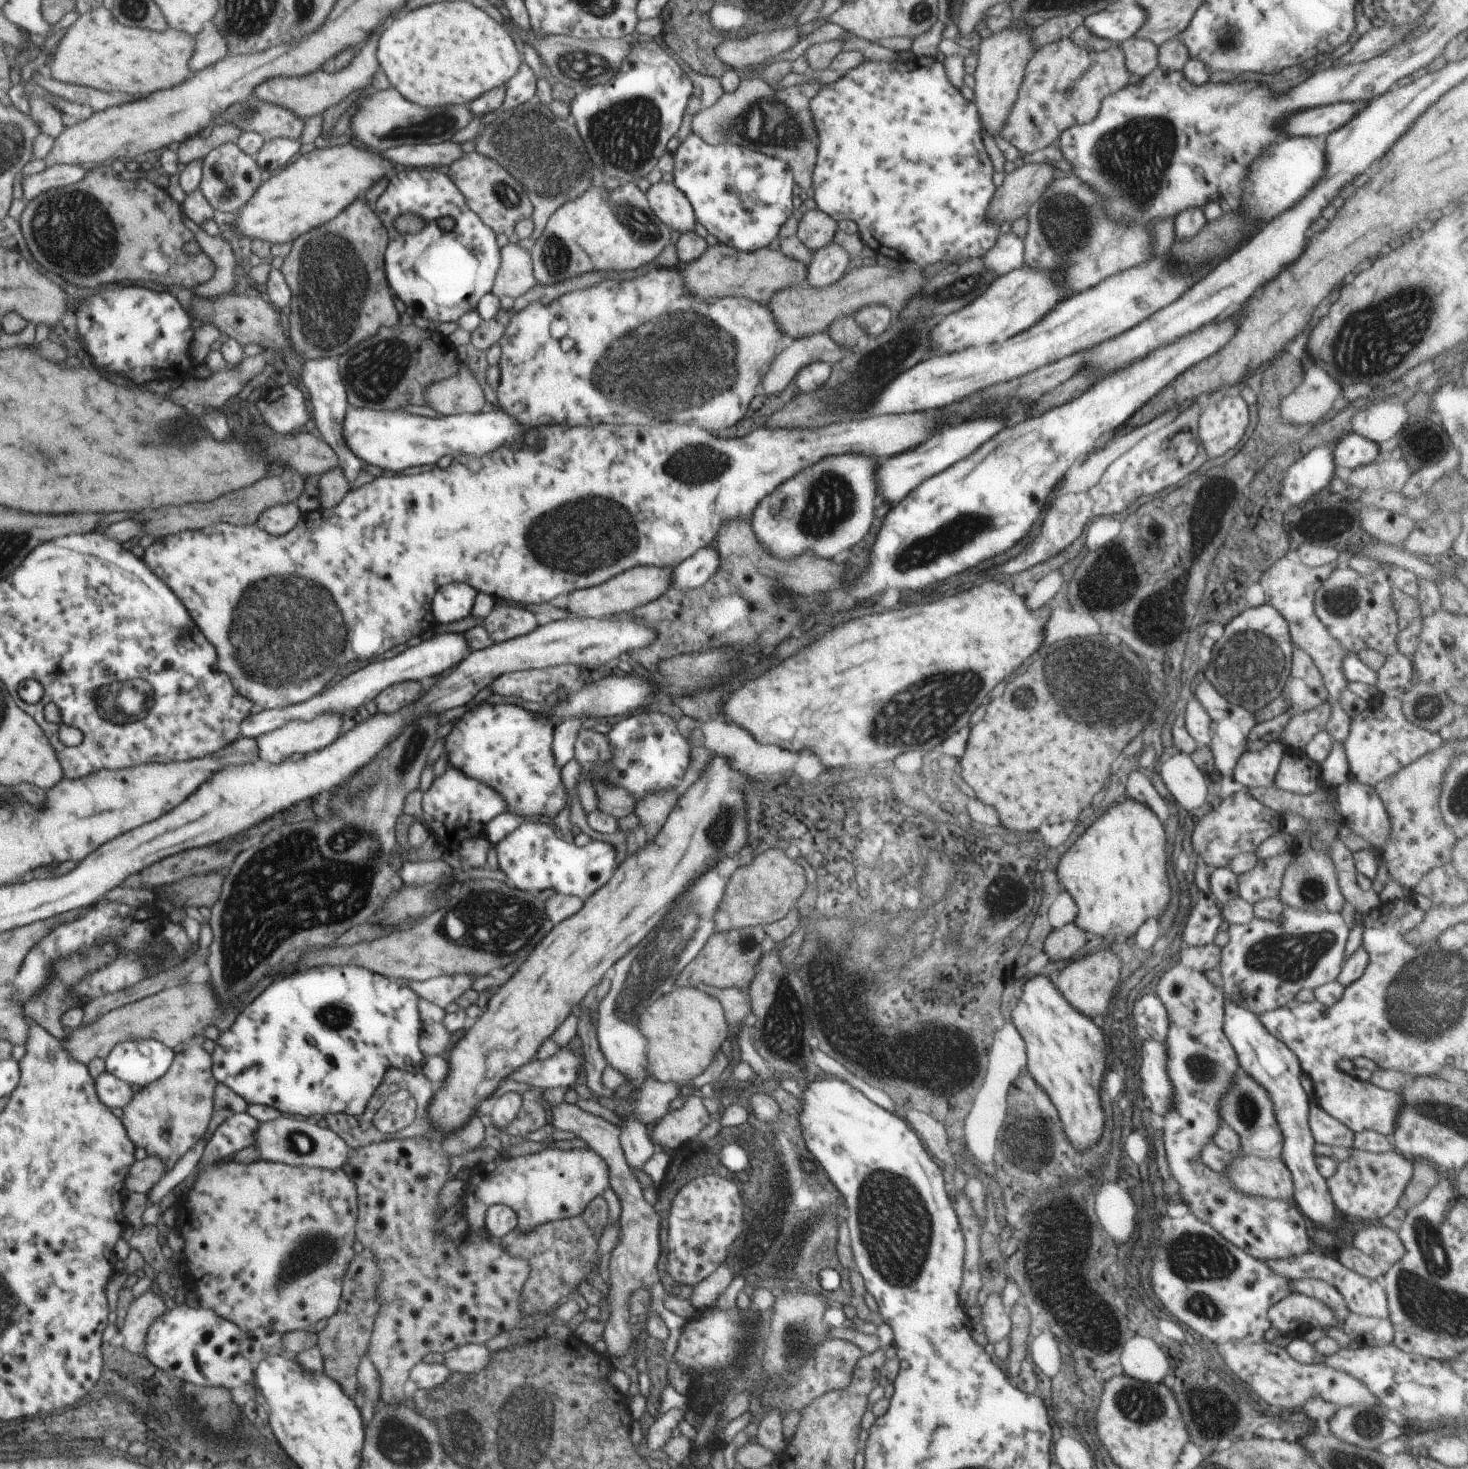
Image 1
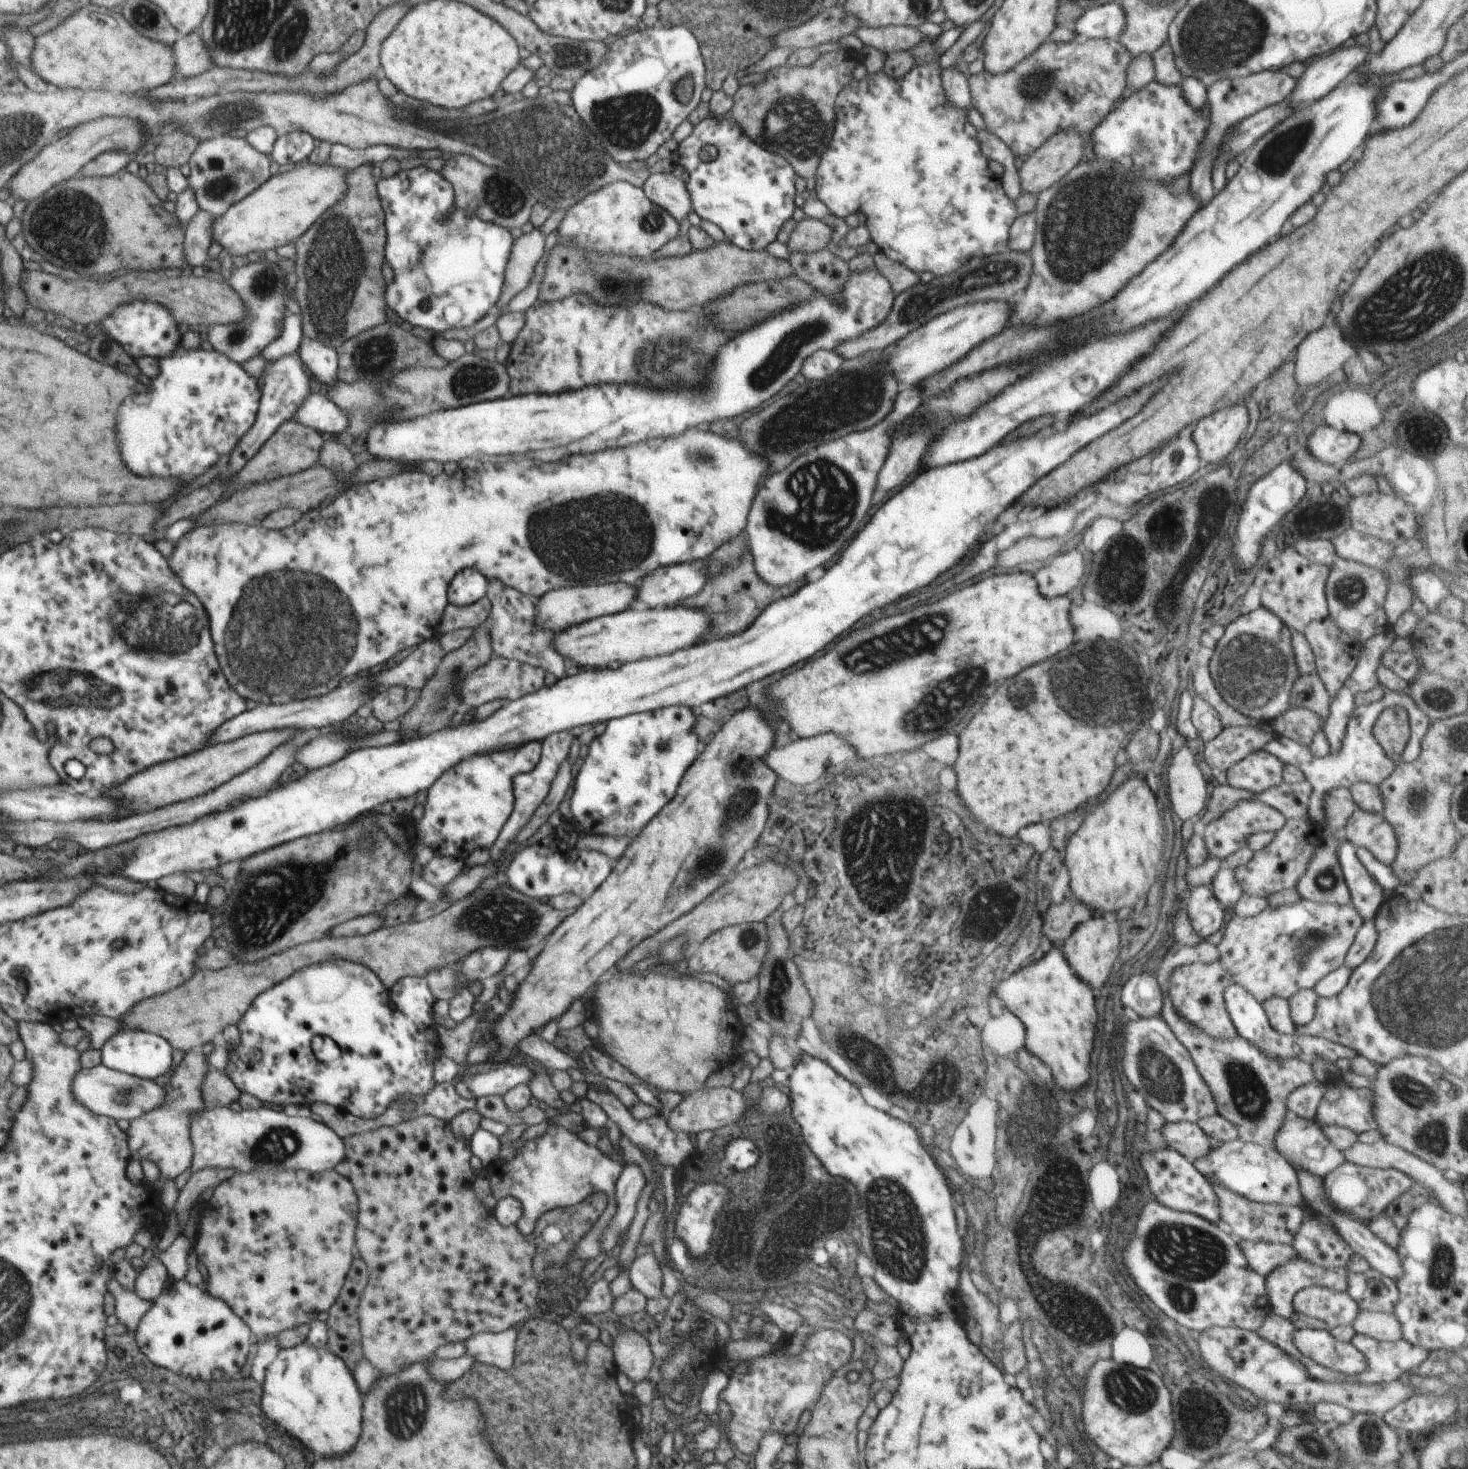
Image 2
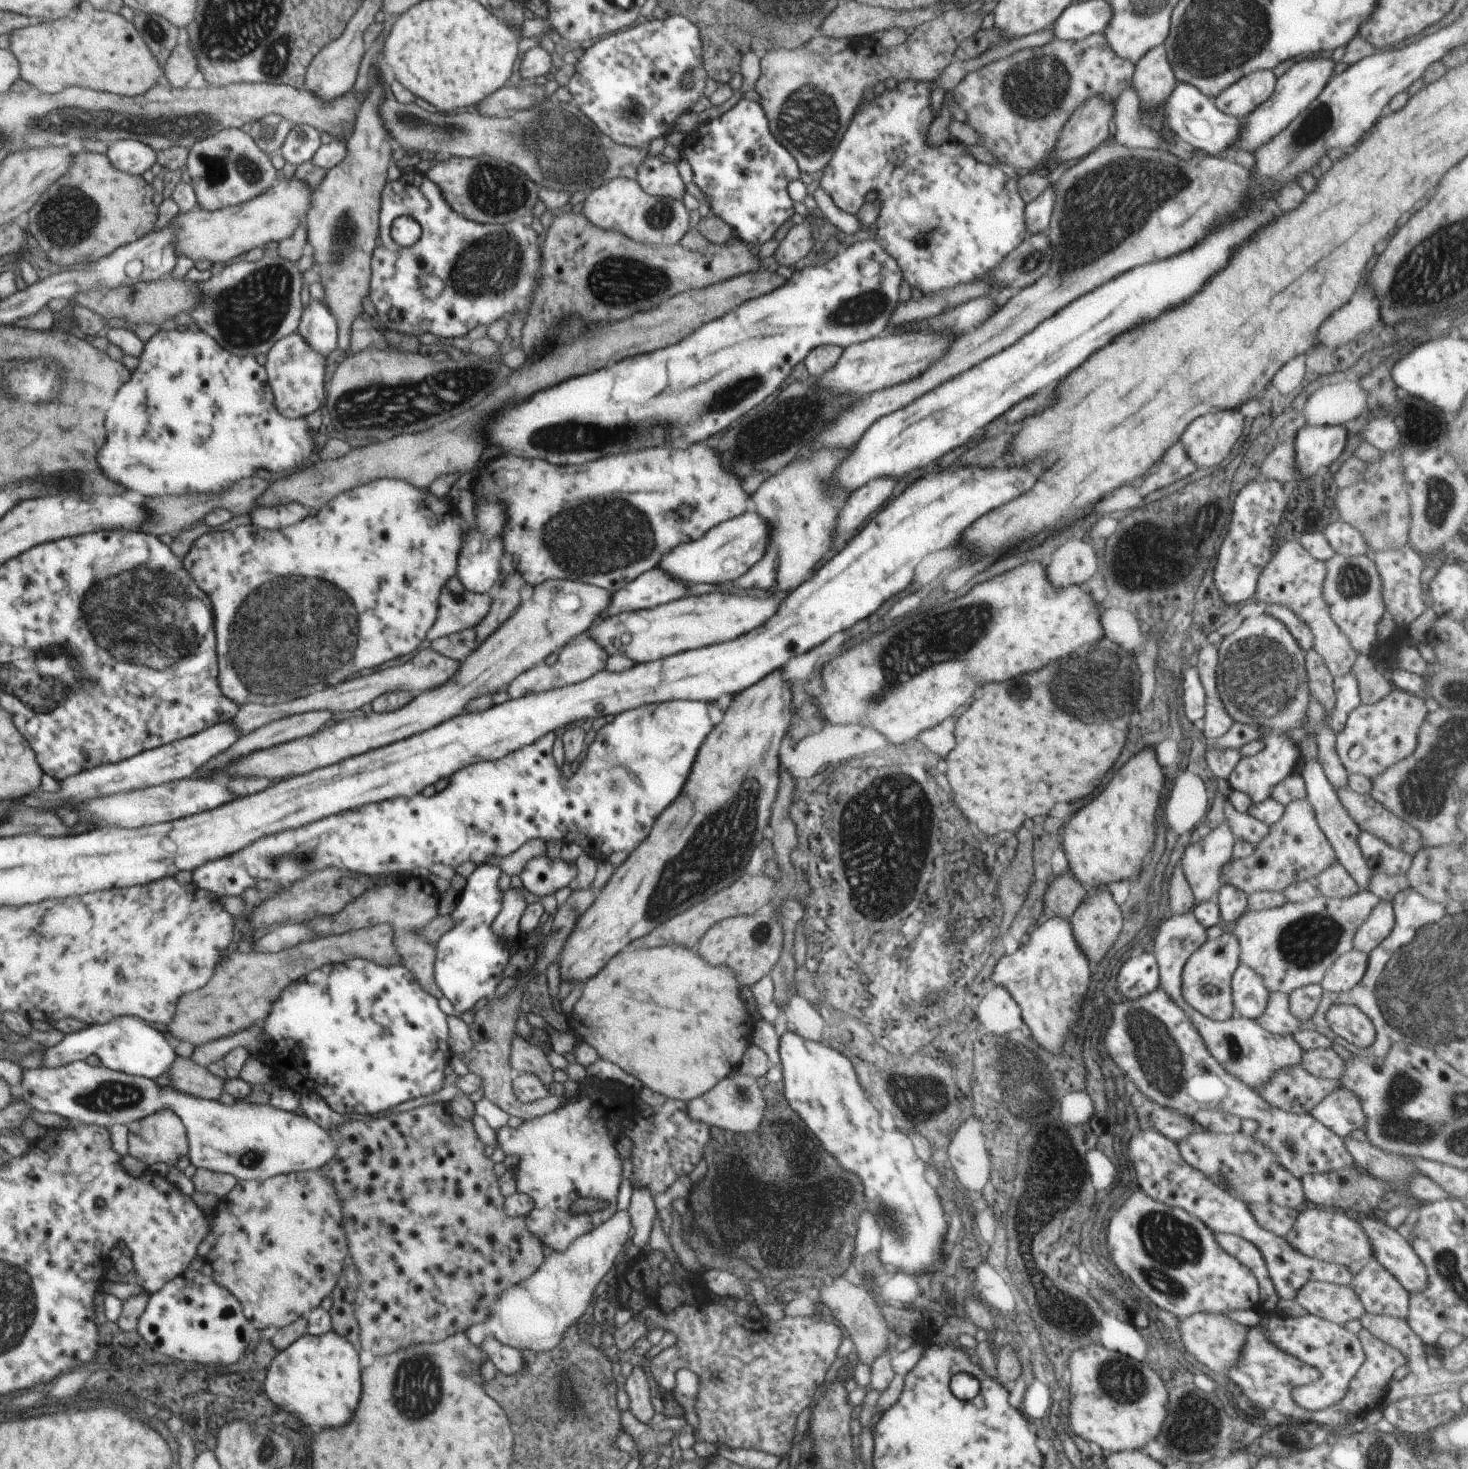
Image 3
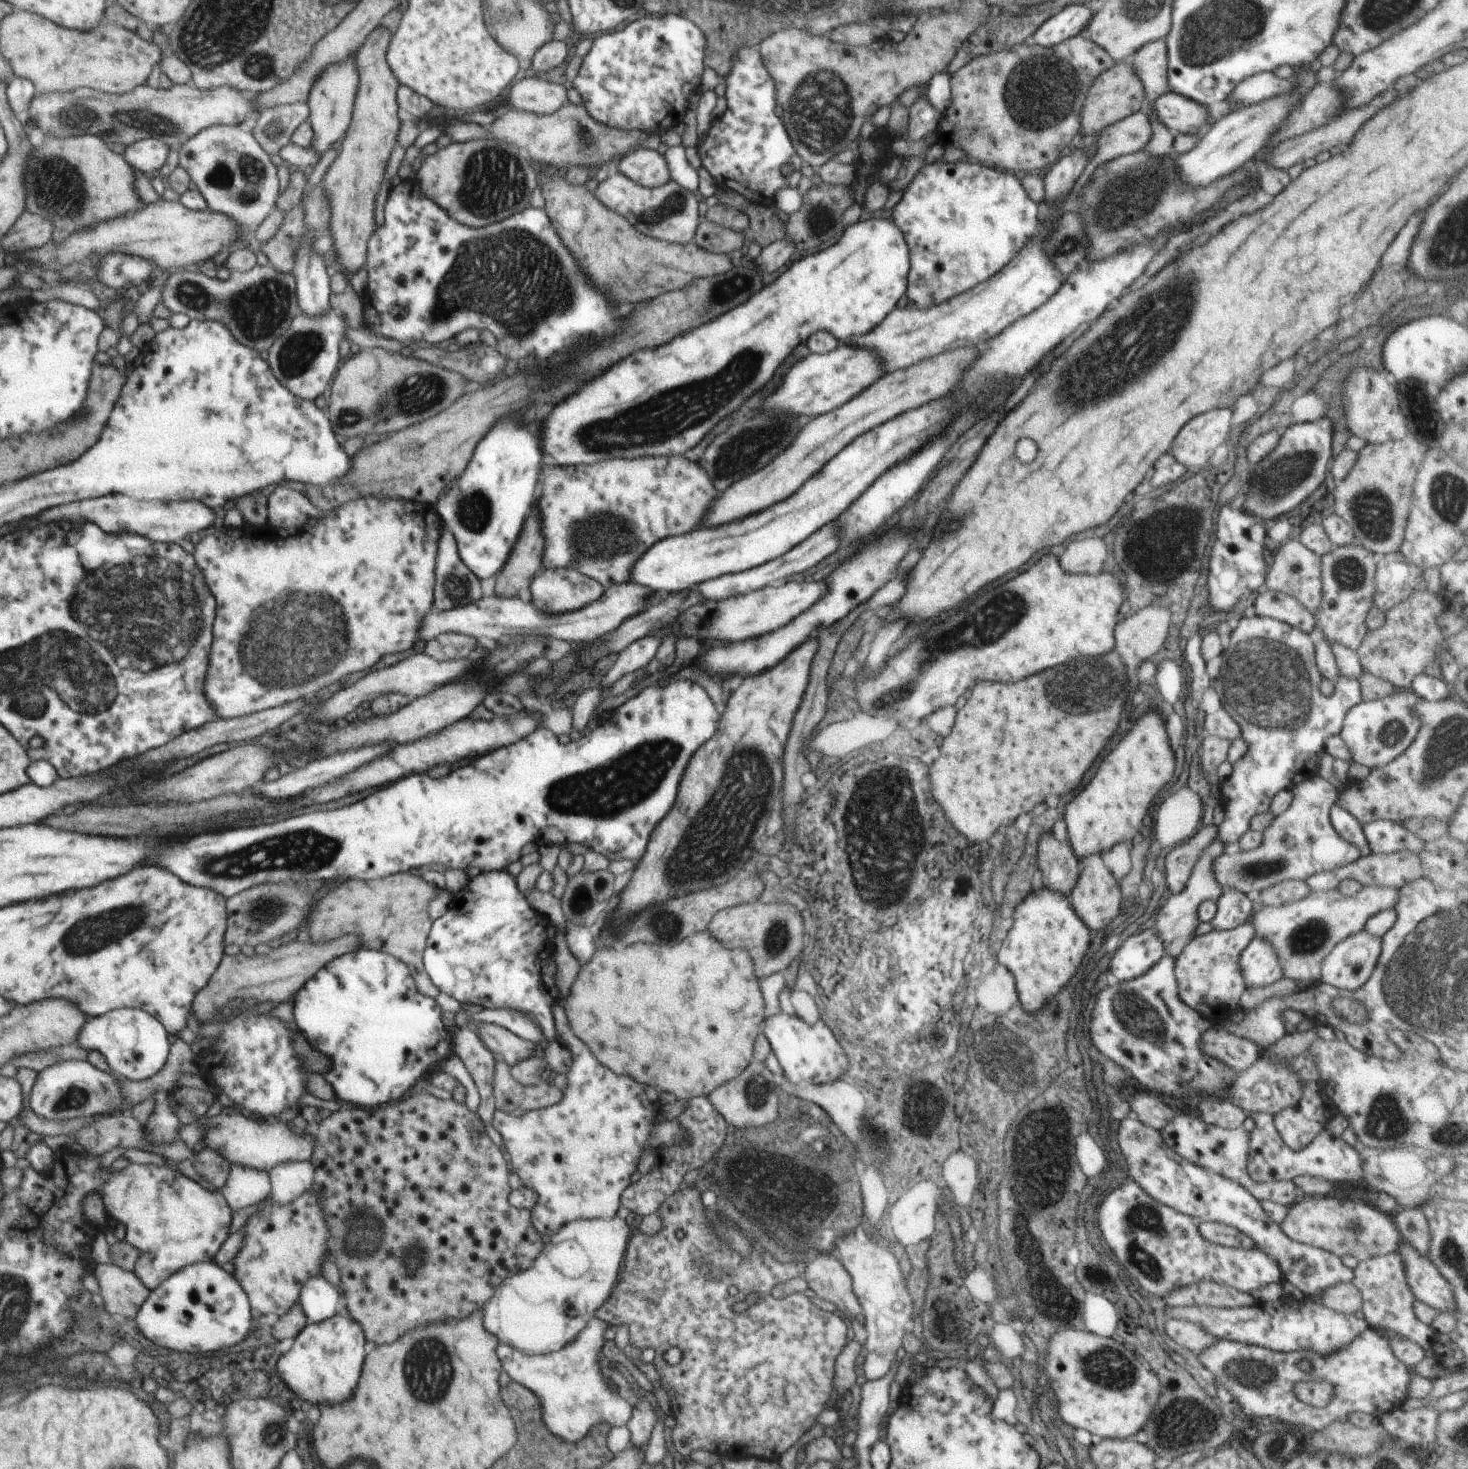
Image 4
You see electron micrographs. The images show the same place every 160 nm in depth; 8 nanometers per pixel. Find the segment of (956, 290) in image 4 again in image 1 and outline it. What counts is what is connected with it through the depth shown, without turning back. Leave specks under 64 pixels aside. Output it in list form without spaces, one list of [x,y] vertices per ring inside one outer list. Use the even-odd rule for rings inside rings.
[[[916,57],[915,60],[896,59],[892,62],[864,61],[836,82],[824,85],[810,101],[809,109],[814,112],[811,122],[818,132],[818,162],[813,172],[814,200],[816,208],[839,222],[844,219],[854,221],[864,245],[870,246],[877,255],[890,257],[895,261],[910,261],[919,267],[950,260],[953,263],[966,262],[966,258],[980,260],[997,241],[998,232],[1004,231],[988,218],[989,204],[995,190],[992,181],[994,172],[992,162],[982,143],[982,125],[974,101],[968,101],[948,78],[945,66],[935,57]]]

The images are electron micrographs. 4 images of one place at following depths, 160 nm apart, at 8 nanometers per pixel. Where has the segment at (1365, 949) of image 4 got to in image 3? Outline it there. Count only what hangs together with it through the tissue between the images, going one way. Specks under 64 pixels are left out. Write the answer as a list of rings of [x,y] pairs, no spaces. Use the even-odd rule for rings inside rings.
[[[1352,949],[1346,954],[1340,955],[1337,962],[1325,972],[1321,980],[1321,987],[1330,994],[1349,991],[1356,986],[1367,969],[1368,955]]]

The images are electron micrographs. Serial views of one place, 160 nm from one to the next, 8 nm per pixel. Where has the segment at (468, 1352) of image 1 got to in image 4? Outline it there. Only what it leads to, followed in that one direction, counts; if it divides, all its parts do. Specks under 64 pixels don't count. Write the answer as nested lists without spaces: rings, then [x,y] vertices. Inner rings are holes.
[[[594,1316],[588,1321],[584,1330],[565,1347],[562,1347],[559,1351],[543,1355],[524,1354],[522,1351],[504,1343],[497,1346],[496,1354],[501,1362],[501,1370],[505,1370],[512,1381],[524,1385],[539,1398],[543,1410],[541,1417],[548,1430],[566,1442],[578,1442],[588,1434],[594,1424],[599,1422],[608,1422],[612,1427],[623,1427],[630,1420],[634,1407],[632,1402],[624,1400],[619,1392],[613,1391],[607,1385],[606,1373],[599,1364],[601,1348],[606,1341],[604,1332],[609,1327],[610,1325],[607,1322]]]

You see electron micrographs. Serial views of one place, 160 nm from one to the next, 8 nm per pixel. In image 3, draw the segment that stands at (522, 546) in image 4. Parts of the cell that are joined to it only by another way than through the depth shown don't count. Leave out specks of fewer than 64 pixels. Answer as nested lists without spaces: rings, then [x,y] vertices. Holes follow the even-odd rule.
[[[511,572],[510,582],[504,581],[499,584],[492,592],[492,604],[486,618],[476,626],[476,634],[478,634],[478,642],[486,640],[494,630],[498,630],[498,626],[502,626],[502,622],[508,620],[510,612],[520,604],[520,588],[524,586],[524,580],[520,574]]]

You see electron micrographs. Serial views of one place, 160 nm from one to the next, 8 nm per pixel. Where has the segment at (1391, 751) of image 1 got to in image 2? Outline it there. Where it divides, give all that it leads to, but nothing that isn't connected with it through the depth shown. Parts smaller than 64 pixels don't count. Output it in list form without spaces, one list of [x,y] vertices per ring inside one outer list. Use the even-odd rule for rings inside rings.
[[[1383,690],[1380,698],[1368,701],[1367,704],[1354,709],[1352,716],[1349,718],[1345,735],[1343,736],[1341,749],[1336,751],[1336,754],[1317,757],[1308,752],[1307,746],[1280,736],[1276,736],[1276,738],[1267,743],[1262,749],[1262,752],[1276,755],[1284,765],[1291,764],[1297,766],[1305,774],[1305,780],[1313,788],[1309,800],[1309,819],[1314,824],[1322,826],[1324,822],[1323,800],[1324,795],[1329,790],[1336,787],[1346,787],[1349,789],[1354,783],[1372,783],[1379,785],[1393,773],[1395,764],[1398,761],[1411,763],[1421,753],[1421,744],[1424,735],[1431,727],[1431,723],[1426,713],[1417,707],[1417,704],[1412,700],[1408,692]],[[1390,707],[1402,707],[1404,710],[1407,710],[1409,727],[1411,728],[1409,743],[1398,758],[1389,757],[1380,744],[1378,744],[1373,733],[1373,726],[1376,719],[1382,711]]]

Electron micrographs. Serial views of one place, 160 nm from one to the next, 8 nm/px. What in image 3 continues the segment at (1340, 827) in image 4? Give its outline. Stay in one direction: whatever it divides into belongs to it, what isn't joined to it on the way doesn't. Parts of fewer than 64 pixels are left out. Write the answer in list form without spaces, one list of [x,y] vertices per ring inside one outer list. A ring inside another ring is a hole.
[[[1318,758],[1305,761],[1300,775],[1305,782],[1307,801],[1313,806],[1319,827],[1335,850],[1337,862],[1348,871],[1348,874],[1356,881],[1360,890],[1368,890],[1368,884],[1370,884],[1370,878],[1374,875],[1374,871],[1366,864],[1362,856],[1357,841],[1361,833],[1359,826],[1350,818],[1348,811],[1341,803],[1335,788],[1327,779],[1322,763]]]

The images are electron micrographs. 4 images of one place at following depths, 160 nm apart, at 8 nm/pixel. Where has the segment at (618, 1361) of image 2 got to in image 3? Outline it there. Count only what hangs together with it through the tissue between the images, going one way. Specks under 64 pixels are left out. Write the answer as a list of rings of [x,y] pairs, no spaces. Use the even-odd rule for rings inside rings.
[[[636,1365],[629,1369],[626,1378],[622,1378],[620,1383],[623,1384],[630,1398],[631,1405],[629,1410],[635,1414],[639,1421],[647,1424],[652,1419],[655,1409],[650,1402],[651,1390],[643,1368],[640,1365]]]

